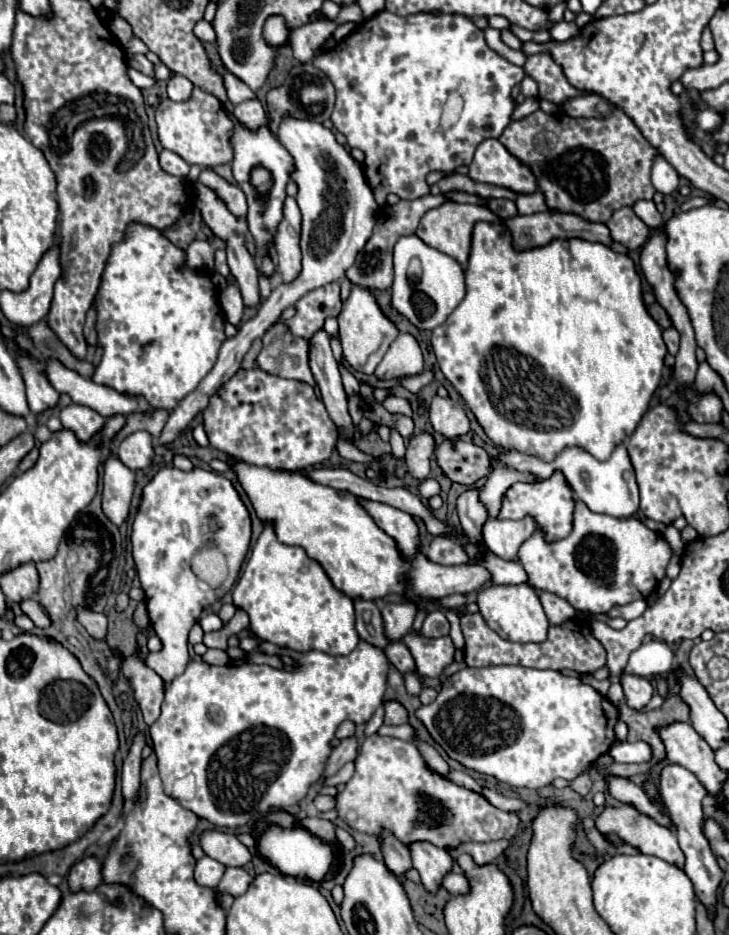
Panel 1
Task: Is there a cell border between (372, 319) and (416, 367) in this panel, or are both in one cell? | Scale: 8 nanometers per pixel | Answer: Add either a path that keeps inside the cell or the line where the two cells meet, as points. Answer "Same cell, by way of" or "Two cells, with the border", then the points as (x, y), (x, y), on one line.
Two cells, with the border (374, 374), (385, 353), (389, 350), (391, 343), (397, 339), (400, 333)

